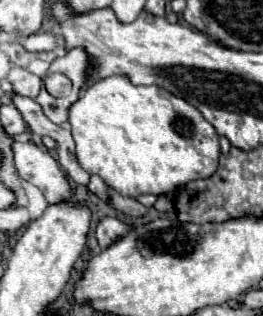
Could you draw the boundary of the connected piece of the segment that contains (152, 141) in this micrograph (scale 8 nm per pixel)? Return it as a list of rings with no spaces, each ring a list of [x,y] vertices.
[[[110,76],[94,82],[84,96],[72,104],[70,124],[80,166],[104,178],[104,182],[122,196],[138,198],[142,194],[164,194],[196,178],[208,178],[218,168],[220,136],[214,126],[186,100],[164,92],[164,88],[134,86],[126,76]]]

